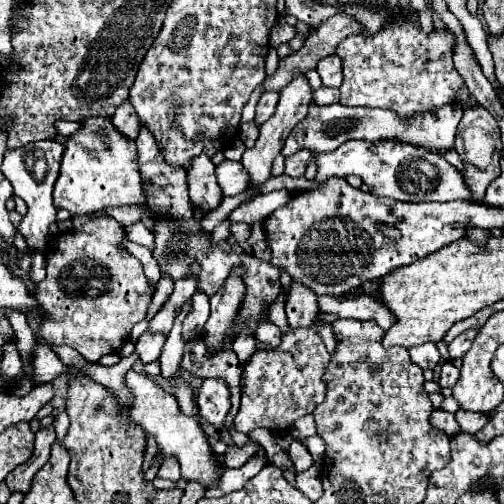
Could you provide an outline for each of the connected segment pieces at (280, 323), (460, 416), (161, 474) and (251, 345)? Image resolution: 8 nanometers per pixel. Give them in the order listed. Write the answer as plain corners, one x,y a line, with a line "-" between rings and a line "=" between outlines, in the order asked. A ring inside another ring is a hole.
282,288
282,290
280,290
280,294
278,294
278,298
269,309
269,319
279,327
281,333
286,332
288,329
288,322
285,313
285,298
286,290
=
458,410
456,420
462,426
462,430
476,434
476,430
484,428
484,420
488,420
488,412
470,412
470,410
=
166,460
166,462
162,462
162,468
158,470
158,478
164,478
164,480
172,480
172,482
178,482
178,478
180,478
180,466
176,466
178,462
176,460
=
254,336
252,338
236,338
232,350
238,354
240,362
244,364
254,354
254,350
256,350
256,338

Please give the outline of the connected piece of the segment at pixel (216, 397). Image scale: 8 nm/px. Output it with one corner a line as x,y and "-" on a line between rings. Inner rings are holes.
204,380
198,390
198,416
208,420
214,428
222,428
230,412
230,392
224,380

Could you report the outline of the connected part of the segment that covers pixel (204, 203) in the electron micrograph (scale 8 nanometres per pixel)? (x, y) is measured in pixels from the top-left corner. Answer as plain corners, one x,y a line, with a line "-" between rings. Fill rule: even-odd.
206,154
196,156
188,164
186,182
190,188
190,200
204,214
208,214
210,210
214,210
220,204
222,194
220,194
220,186
216,182
216,176
214,176
214,164

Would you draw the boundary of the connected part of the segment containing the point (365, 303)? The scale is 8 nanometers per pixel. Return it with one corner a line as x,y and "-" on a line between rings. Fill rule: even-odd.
368,294
358,296
324,296
318,298
318,308
322,312
334,314
338,318
354,318
354,320
374,320
382,330
388,330
394,324
394,316
386,310
384,304
376,302

